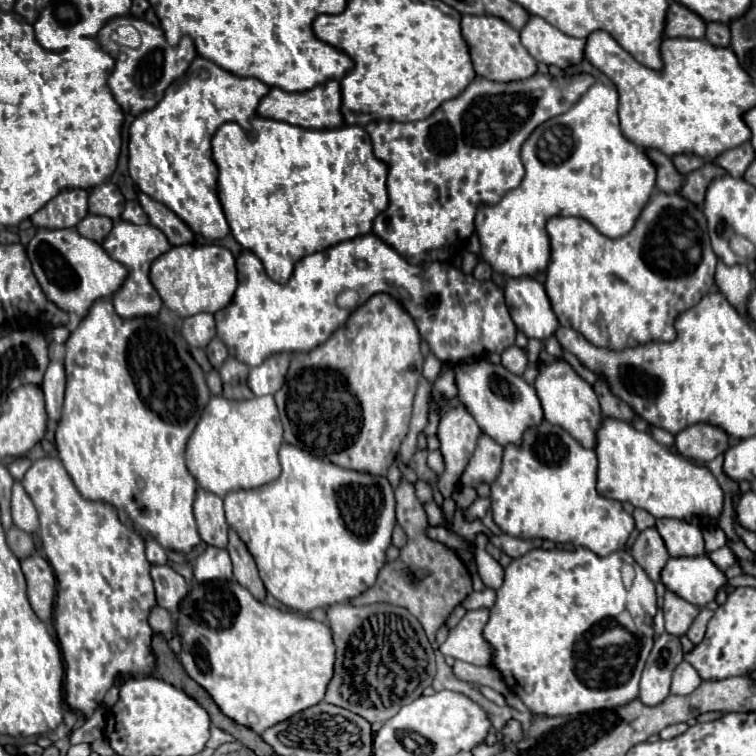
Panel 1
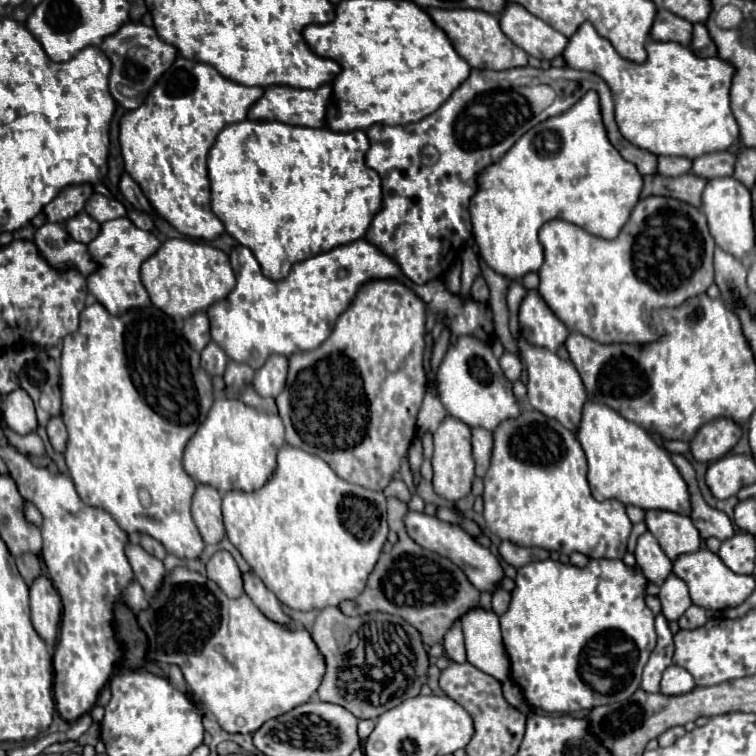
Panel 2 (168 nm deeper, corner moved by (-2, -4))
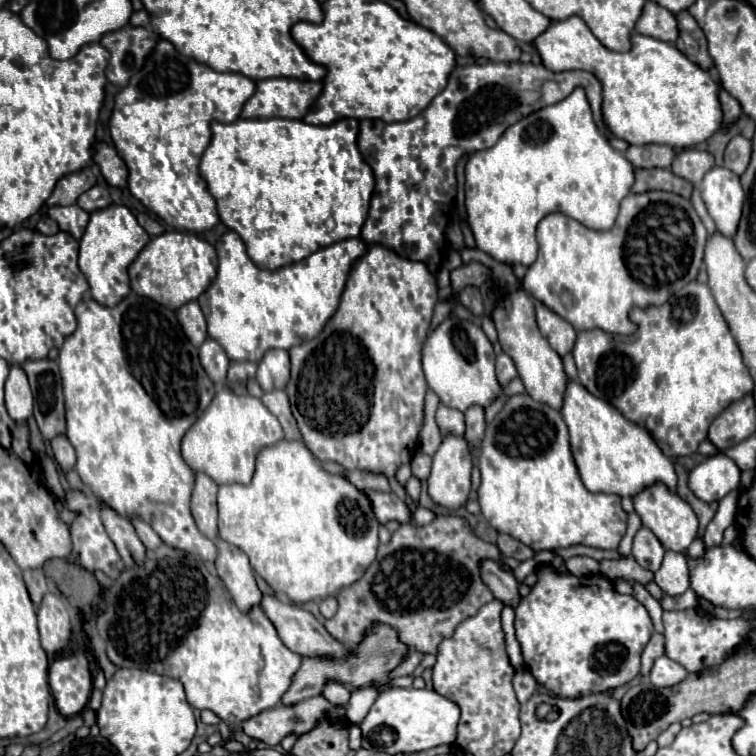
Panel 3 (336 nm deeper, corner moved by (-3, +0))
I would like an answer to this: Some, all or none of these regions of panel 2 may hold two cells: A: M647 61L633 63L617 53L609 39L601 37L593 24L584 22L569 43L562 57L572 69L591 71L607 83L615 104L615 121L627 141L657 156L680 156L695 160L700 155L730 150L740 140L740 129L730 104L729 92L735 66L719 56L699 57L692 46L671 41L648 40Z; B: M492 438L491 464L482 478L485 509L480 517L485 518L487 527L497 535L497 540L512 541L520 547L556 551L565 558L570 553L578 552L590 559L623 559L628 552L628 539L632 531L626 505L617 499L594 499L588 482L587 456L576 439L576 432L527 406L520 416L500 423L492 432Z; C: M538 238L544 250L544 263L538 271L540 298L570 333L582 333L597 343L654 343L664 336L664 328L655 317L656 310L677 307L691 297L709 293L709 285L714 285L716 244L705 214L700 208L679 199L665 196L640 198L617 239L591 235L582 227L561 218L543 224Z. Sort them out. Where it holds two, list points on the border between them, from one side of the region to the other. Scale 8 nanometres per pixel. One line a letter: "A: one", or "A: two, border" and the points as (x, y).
A: one
B: one
C: one

